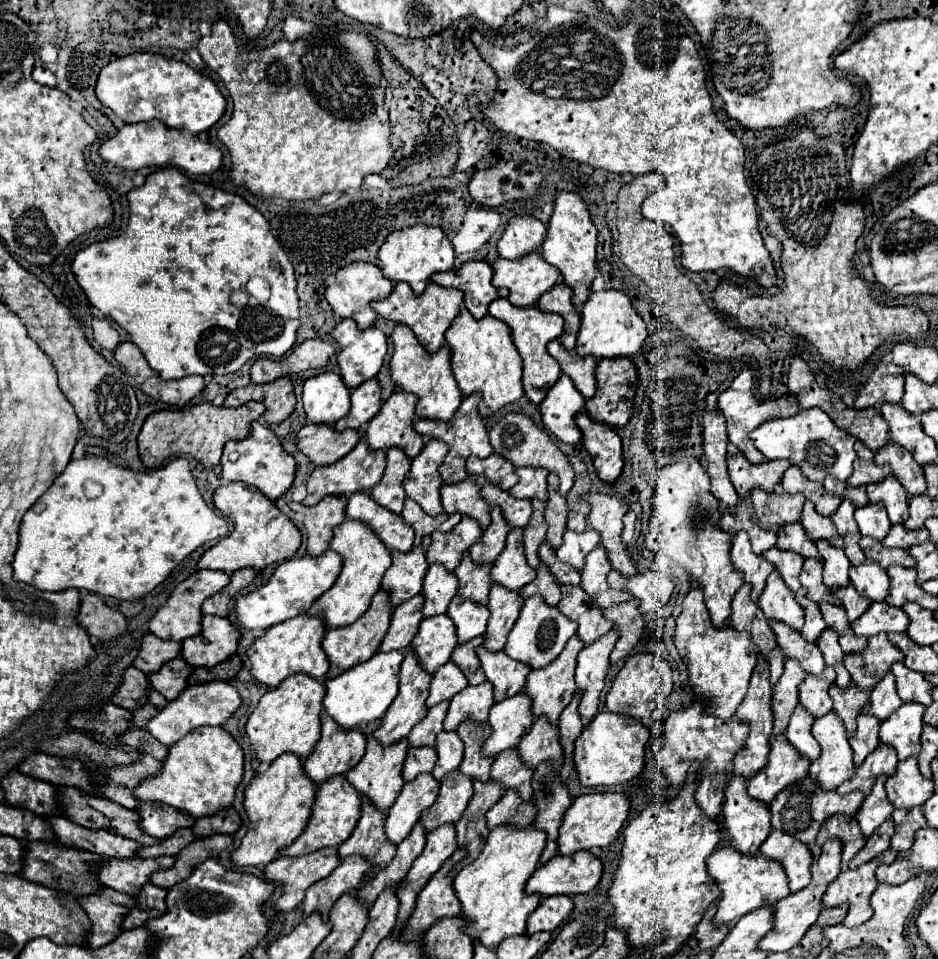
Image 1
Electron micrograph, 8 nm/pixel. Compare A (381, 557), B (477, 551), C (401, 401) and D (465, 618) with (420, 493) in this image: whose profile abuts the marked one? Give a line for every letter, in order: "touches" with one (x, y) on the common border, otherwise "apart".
A: apart
B: apart
C: touches (419, 451)
D: apart

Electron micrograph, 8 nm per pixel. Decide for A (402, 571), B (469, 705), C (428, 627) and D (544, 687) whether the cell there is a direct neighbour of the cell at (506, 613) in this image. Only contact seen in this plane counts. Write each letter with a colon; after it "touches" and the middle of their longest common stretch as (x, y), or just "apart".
A: apart
B: apart
C: apart
D: apart

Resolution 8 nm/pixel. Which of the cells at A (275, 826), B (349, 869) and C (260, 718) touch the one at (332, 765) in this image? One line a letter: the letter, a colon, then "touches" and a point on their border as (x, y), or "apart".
A: touches (307, 775)
B: apart
C: touches (319, 736)

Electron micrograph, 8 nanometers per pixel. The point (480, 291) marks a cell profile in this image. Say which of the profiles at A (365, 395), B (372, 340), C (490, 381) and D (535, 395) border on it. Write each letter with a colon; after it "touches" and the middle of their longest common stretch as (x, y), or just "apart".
A: apart
B: apart
C: touches (471, 313)
D: touches (494, 300)

